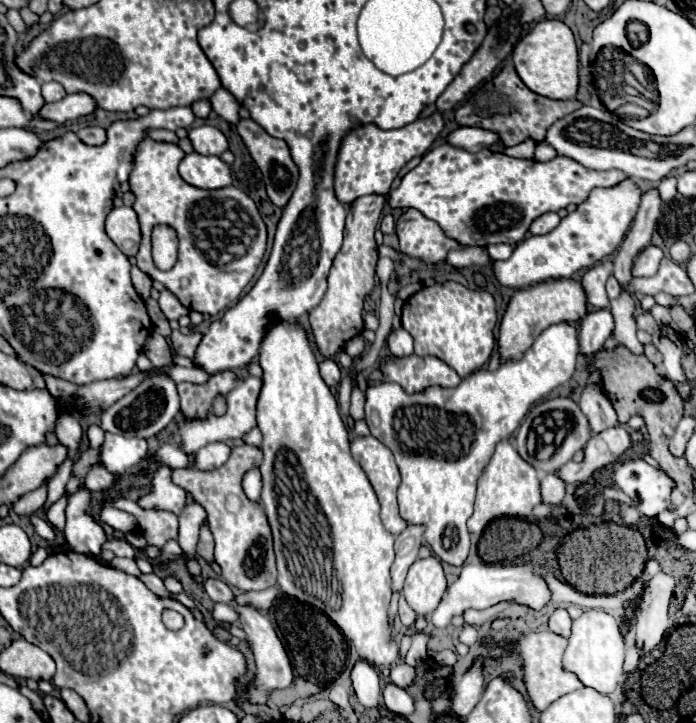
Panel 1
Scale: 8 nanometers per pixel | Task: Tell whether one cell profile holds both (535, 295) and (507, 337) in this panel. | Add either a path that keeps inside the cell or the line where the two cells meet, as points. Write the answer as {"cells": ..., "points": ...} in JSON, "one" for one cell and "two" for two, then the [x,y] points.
{"cells":"one","points":[[520,318]]}

